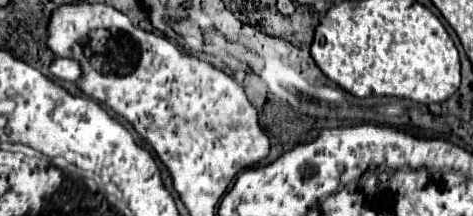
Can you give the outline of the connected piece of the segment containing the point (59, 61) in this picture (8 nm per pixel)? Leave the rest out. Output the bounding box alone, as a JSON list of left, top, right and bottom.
[50,58,82,82]

